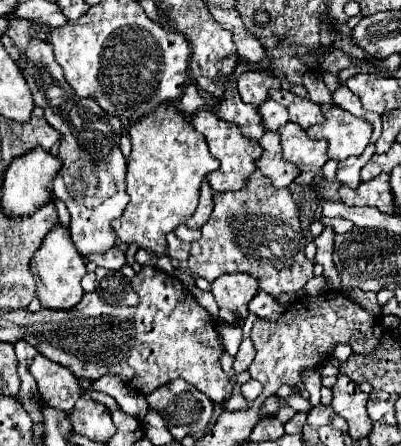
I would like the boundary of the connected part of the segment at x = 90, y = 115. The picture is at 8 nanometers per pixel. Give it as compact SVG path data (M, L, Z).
M35 34L33 44L29 46L29 68L25 68L23 76L31 88L35 104L45 110L47 122L63 134L59 148L63 168L53 180L53 192L69 208L73 244L81 256L105 254L117 242L111 222L121 216L129 200L125 192L127 166L119 150L121 120L103 112L95 100L79 98L63 78L63 70L55 62L49 42L37 40Z

